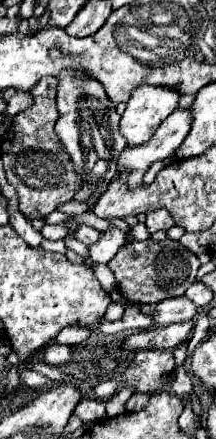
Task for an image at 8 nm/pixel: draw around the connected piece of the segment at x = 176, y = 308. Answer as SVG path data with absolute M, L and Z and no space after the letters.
M187 296L167 298L159 304L155 304L155 312L153 312L153 320L159 326L169 326L175 322L193 320L195 316L197 316L197 306Z

